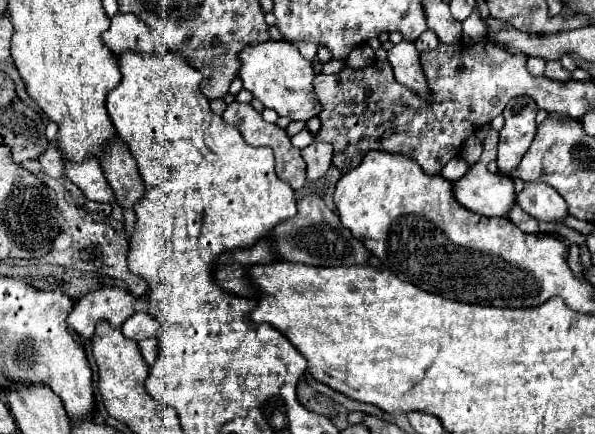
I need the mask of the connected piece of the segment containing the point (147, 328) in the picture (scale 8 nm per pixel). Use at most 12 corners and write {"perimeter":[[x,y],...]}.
{"perimeter":[[135,312],[121,326],[125,338],[141,342],[155,336],[151,314]]}

